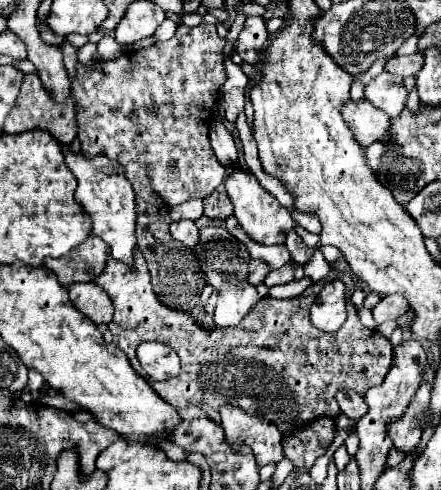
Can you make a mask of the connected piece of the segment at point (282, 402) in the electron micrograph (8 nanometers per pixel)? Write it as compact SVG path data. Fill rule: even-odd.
M138 248L132 268L108 256L104 272L96 276L94 282L106 290L114 304L114 318L108 324L114 344L124 350L132 368L148 380L156 394L178 410L188 404L198 404L210 416L216 416L222 404L238 404L246 412L262 412L262 416L274 422L280 432L288 434L296 426L302 426L322 414L336 416L340 412L334 400L338 390L352 388L358 394L364 394L370 386L382 384L392 364L390 340L360 324L356 306L350 300L350 294L356 290L356 282L352 276L338 270L332 270L324 280L310 286L294 300L274 300L270 296L262 298L236 328L212 328L208 332L202 324L196 324L188 312L172 310L160 304L150 286L150 274ZM334 278L346 284L348 320L338 332L328 334L314 328L308 312L312 300L320 294L320 288ZM146 340L168 344L174 352L178 352L182 370L176 378L168 380L168 384L152 382L144 374L136 358L136 348Z

